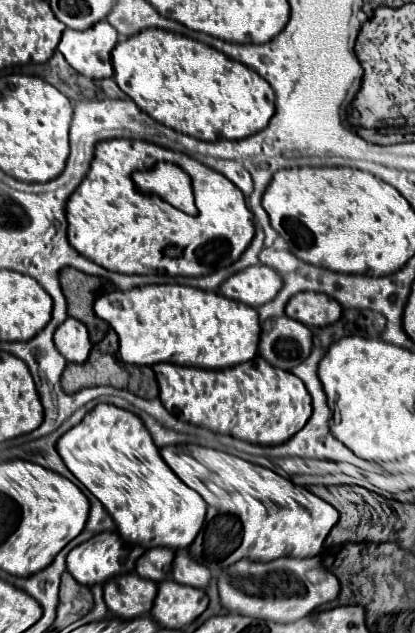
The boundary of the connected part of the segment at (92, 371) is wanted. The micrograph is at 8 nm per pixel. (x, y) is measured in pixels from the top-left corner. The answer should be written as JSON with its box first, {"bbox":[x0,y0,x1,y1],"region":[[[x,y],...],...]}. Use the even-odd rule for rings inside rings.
{"bbox":[62,332,160,398],"region":[[[112,332],[106,334],[106,338],[92,348],[90,358],[84,364],[68,362],[68,366],[62,374],[62,390],[66,394],[74,394],[86,386],[114,386],[114,388],[126,386],[128,392],[142,396],[142,398],[158,398],[158,394],[160,394],[156,374],[150,366],[134,366],[134,364],[122,362],[122,358],[118,354],[118,340],[116,340],[116,334],[112,334]]]}

